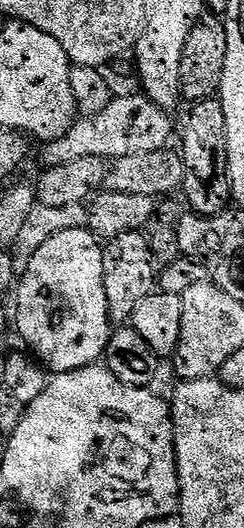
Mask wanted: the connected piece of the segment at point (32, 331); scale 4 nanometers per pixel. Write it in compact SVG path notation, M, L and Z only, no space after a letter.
M86 228L64 230L32 254L17 281L18 332L25 347L51 373L88 368L106 355L112 321L104 290L103 251L98 237Z

